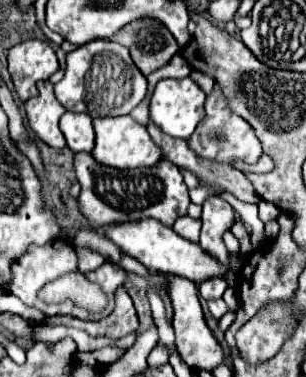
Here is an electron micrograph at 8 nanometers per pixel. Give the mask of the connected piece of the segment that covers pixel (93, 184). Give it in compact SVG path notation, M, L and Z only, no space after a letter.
M76 153L74 167L76 167L78 183L82 185L82 191L78 197L80 211L96 229L100 229L106 223L140 221L146 217L158 219L170 227L178 217L186 215L186 209L191 203L188 187L178 167L166 159L158 161L154 167L120 171L120 169L104 167L102 163L96 163L96 159L90 157L90 153Z

